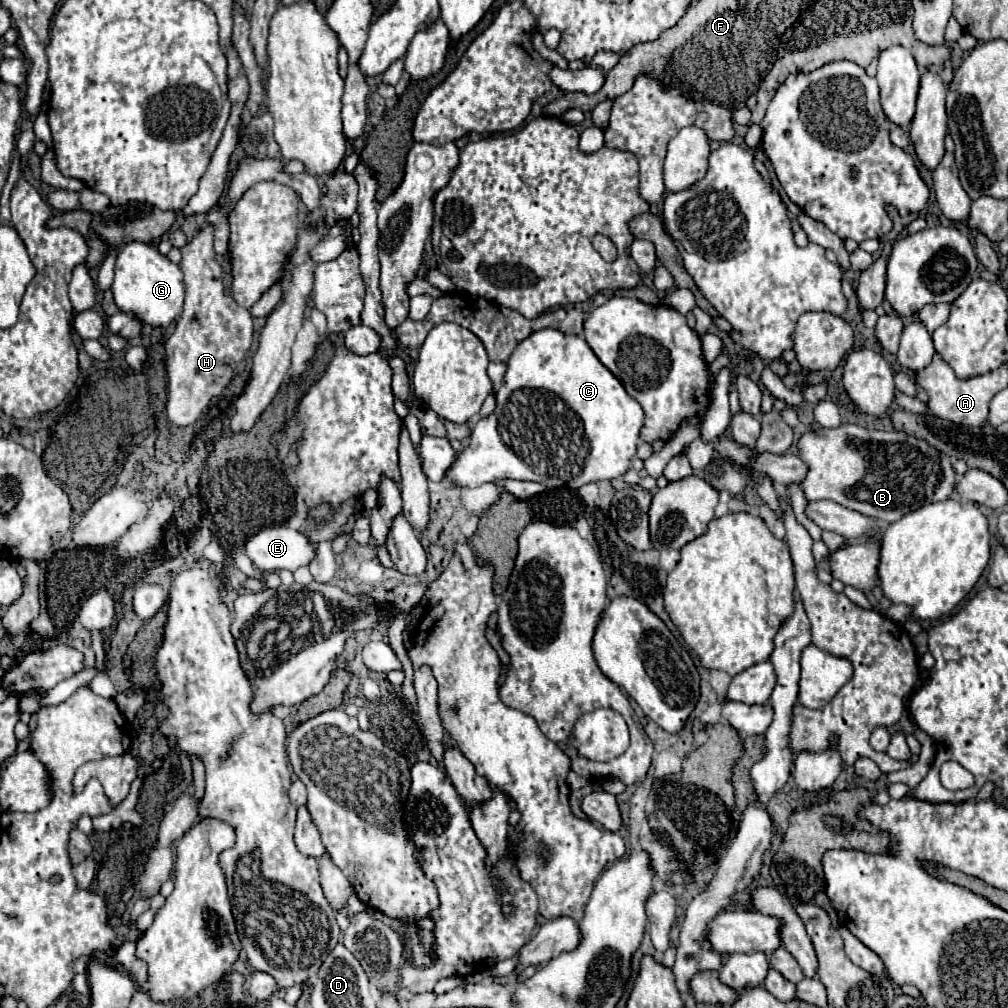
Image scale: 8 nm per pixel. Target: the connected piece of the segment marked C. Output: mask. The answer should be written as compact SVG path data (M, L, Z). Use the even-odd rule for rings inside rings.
M544 328L532 332L512 352L502 386L496 392L496 410L474 426L468 448L464 448L446 476L462 488L506 478L532 480L548 488L580 488L588 482L620 478L636 454L642 424L644 412L640 404L626 394L620 380L596 358L582 336Z

